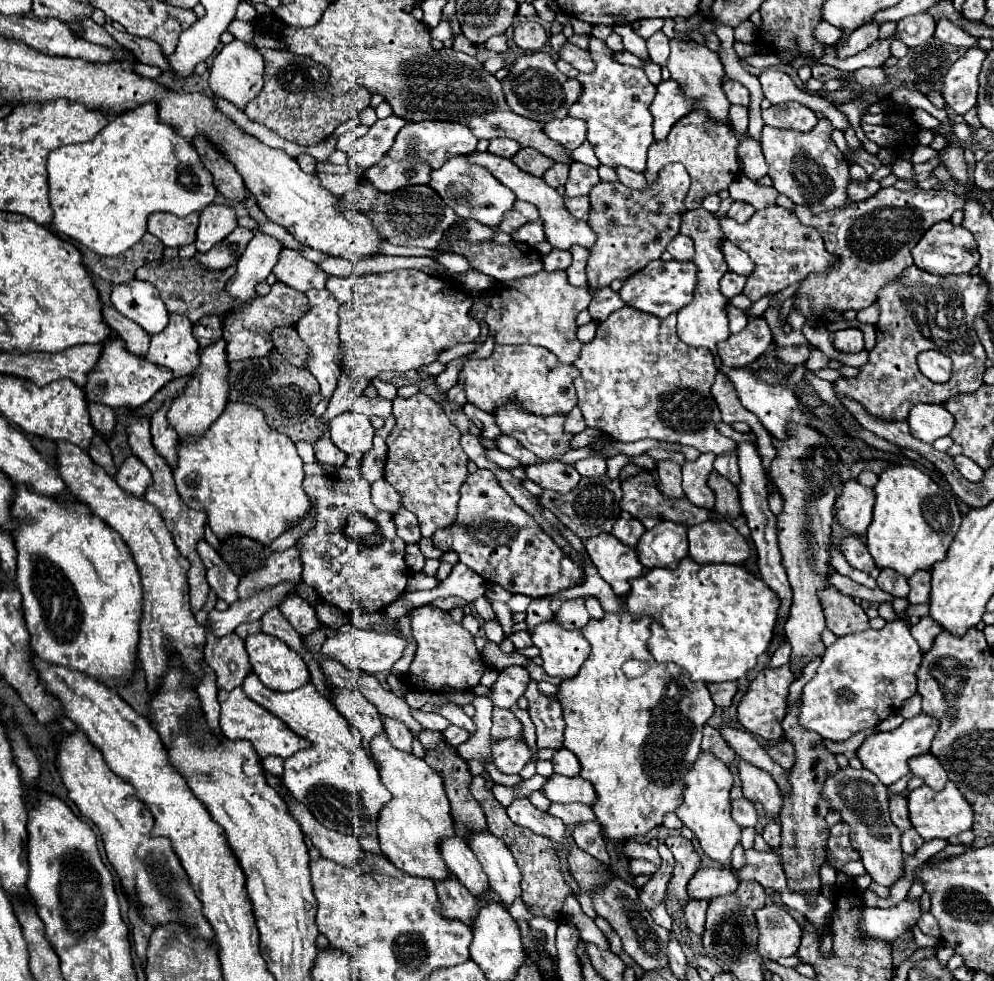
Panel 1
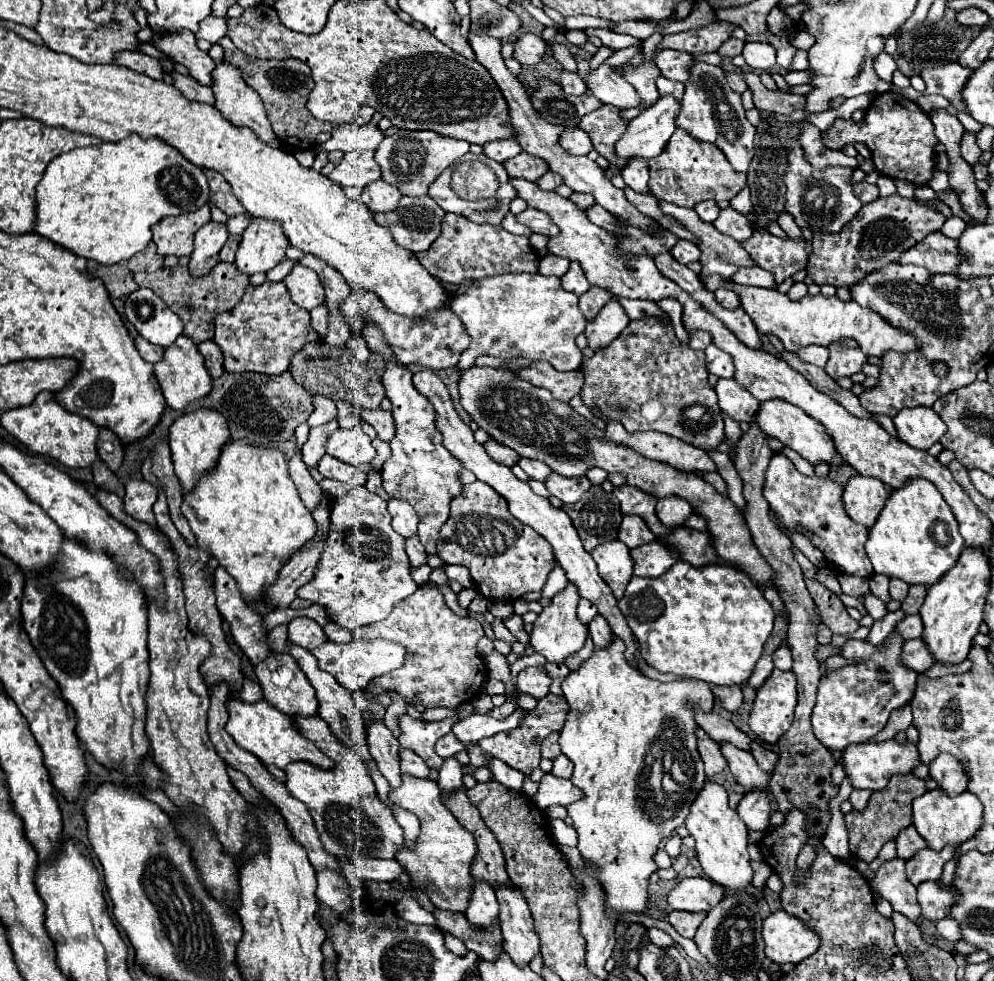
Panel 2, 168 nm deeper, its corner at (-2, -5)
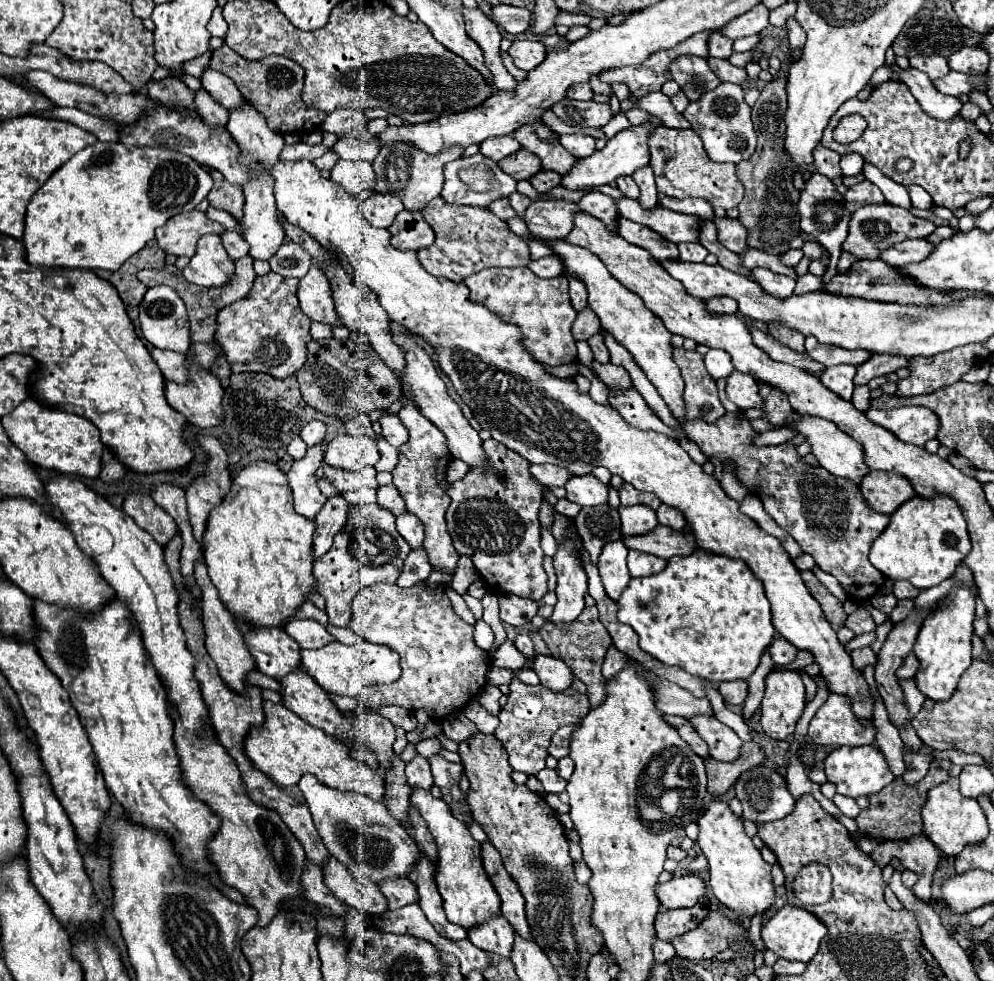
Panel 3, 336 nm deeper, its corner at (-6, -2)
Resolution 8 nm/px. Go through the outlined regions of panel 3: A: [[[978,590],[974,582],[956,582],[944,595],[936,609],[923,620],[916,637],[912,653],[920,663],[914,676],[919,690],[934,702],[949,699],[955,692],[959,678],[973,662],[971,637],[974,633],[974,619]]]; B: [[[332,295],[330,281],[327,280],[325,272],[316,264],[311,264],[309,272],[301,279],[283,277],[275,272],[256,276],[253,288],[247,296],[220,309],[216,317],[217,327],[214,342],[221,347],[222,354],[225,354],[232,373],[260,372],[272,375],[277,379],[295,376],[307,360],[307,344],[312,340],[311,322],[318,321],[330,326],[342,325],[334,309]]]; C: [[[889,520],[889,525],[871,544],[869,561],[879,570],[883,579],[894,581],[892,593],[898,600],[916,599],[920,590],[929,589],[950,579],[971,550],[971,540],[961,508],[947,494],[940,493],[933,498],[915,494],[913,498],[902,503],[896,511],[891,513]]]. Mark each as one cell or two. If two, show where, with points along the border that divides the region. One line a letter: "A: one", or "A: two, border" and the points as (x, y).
A: one
B: two, border (299, 279), (295, 293), (298, 304), (312, 320)
C: two, border (894, 581), (905, 579), (919, 590)

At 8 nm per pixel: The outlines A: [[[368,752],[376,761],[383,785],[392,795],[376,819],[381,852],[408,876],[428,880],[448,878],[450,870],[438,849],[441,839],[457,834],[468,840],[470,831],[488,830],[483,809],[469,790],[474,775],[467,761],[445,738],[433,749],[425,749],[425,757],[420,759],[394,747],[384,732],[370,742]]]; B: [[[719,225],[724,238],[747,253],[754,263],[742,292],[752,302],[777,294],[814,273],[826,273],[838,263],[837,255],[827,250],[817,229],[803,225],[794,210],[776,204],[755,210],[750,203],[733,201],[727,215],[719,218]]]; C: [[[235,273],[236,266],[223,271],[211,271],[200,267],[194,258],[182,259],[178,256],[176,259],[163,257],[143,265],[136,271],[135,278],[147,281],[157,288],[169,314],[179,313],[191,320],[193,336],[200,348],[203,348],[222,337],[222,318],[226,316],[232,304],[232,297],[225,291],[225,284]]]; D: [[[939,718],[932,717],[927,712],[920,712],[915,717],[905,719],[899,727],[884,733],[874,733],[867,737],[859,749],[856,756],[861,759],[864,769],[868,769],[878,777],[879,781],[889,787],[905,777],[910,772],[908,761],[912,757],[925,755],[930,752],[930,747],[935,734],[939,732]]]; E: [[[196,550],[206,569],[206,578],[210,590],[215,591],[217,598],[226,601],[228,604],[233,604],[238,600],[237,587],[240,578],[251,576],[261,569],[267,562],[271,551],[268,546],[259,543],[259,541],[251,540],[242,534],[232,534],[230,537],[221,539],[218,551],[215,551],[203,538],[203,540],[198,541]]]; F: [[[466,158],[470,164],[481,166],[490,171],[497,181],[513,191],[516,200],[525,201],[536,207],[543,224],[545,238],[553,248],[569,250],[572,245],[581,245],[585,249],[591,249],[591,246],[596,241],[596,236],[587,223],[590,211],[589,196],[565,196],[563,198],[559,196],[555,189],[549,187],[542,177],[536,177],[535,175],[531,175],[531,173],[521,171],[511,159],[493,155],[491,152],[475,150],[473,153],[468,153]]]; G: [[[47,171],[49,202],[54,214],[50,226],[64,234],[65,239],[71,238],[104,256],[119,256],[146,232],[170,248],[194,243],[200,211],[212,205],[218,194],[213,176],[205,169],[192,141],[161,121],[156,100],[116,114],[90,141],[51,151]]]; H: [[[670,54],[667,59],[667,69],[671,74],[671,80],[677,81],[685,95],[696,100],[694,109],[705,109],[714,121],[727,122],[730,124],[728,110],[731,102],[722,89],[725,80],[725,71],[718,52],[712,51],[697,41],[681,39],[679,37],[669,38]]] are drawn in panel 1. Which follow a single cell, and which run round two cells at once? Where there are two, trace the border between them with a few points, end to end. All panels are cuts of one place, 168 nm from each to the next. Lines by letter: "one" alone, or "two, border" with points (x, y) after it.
A: two, border (424, 759), (442, 779), (443, 791), (449, 801), (454, 833)
B: two, border (756, 210), (746, 221), (742, 222), (727, 216)
C: two, border (222, 317), (216, 314), (205, 314), (193, 324)
D: one
E: two, border (218, 551), (217, 553), (227, 567), (239, 578)
F: two, border (564, 198), (563, 203), (566, 210), (573, 216), (586, 221)
G: two, border (199, 212), (177, 216), (155, 211), (147, 218), (148, 231)
H: one

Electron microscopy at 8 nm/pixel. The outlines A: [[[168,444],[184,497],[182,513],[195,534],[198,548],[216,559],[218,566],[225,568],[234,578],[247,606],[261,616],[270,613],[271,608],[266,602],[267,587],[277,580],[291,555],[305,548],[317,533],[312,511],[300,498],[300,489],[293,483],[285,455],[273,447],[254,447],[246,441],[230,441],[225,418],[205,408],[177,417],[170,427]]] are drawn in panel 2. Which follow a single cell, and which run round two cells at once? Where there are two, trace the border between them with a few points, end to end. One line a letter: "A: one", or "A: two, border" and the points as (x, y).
A: two, border (229, 440), (221, 449), (217, 463), (197, 481), (184, 497)

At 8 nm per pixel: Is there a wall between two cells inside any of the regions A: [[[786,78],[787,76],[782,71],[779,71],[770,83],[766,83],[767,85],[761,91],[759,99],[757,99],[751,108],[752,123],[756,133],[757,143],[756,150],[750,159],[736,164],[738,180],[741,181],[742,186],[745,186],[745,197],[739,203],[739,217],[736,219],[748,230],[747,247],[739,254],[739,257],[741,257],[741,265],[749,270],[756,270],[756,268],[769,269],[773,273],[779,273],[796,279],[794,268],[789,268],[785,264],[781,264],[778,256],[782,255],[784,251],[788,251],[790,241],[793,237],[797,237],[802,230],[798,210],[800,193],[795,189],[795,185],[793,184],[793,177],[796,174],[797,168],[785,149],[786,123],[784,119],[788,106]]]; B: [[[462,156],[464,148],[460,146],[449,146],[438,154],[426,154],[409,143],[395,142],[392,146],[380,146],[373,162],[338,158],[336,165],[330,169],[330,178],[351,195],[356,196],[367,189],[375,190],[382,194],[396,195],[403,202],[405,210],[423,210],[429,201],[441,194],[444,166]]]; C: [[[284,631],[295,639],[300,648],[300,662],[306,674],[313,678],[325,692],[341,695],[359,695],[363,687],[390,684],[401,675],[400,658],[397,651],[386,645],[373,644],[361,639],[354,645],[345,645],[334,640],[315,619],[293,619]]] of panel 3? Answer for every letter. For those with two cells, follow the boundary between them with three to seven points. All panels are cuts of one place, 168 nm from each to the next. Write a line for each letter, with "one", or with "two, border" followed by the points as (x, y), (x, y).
A: two, border (747, 246), (768, 251), (777, 256)
B: two, border (372, 162), (375, 176), (372, 189)
C: two, border (333, 640), (318, 648), (303, 648), (300, 650)

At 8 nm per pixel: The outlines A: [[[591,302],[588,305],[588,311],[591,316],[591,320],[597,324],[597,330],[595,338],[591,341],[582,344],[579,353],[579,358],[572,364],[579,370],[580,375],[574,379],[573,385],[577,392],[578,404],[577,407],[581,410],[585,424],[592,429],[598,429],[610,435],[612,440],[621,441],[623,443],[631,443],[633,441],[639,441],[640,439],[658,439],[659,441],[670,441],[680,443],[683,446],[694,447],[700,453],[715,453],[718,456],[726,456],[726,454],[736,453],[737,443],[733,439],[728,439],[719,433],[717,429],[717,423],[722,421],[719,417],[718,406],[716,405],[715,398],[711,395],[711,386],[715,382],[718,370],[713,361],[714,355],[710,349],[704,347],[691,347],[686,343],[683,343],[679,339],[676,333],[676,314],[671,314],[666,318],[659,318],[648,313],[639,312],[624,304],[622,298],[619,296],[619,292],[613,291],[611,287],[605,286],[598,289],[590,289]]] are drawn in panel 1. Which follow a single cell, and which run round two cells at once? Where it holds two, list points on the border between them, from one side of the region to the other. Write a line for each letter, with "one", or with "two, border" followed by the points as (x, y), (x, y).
A: two, border (625, 305), (611, 314), (597, 324)

